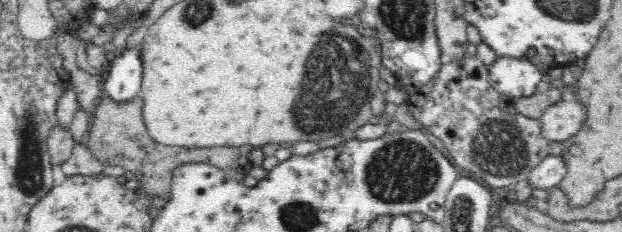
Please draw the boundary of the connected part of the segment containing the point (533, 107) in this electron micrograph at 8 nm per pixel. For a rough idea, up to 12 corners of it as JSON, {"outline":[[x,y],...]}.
{"outline":[[543,77],[531,96],[514,100],[519,115],[541,118],[563,98]]}

